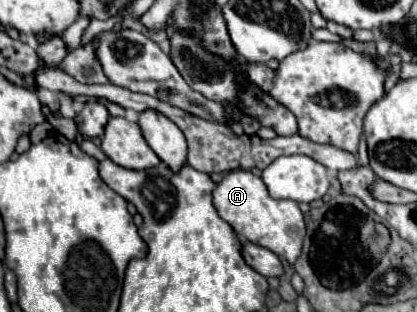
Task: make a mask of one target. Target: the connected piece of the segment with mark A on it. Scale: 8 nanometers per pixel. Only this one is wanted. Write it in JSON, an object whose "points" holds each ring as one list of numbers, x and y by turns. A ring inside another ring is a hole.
{"points":[[231,170,215,186,213,204,219,216,235,230,239,238,259,244,289,264,295,264,301,254,301,240,305,238,305,222,297,202,271,198,263,180,251,170]]}

